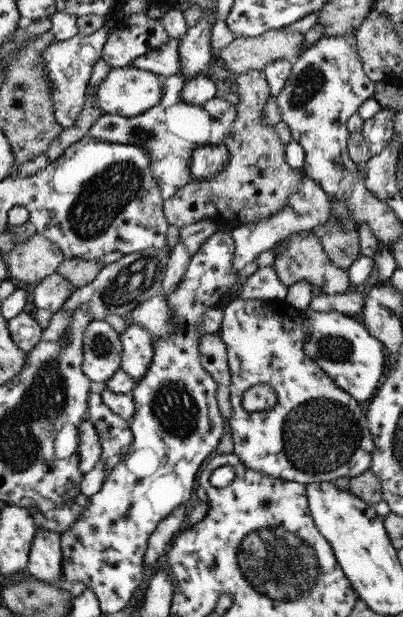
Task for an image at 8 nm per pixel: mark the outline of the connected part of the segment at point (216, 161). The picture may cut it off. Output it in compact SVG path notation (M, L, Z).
M226 144L202 145L198 149L192 149L190 173L193 179L212 179L216 173L224 169L226 163L228 163Z

